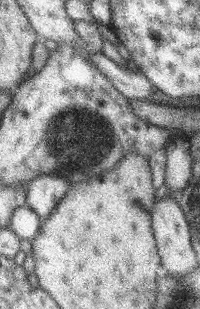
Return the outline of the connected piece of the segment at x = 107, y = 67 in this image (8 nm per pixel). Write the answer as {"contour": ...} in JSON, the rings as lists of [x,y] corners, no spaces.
{"contour":[[[91,53],[90,61],[92,65],[109,81],[112,87],[127,100],[137,99],[150,102],[154,95],[152,83],[149,82],[145,75],[133,73],[129,69],[121,69],[117,63],[107,59],[102,53]]]}

